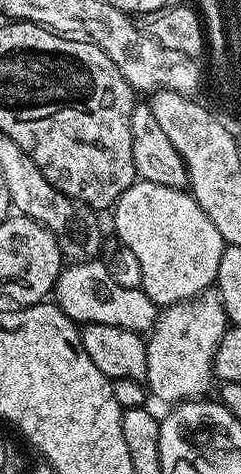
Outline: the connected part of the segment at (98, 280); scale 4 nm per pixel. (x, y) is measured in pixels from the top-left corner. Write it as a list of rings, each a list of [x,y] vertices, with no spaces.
[[[98,258],[78,264],[66,263],[57,279],[55,289],[57,307],[78,326],[102,324],[119,326],[123,330],[142,334],[148,333],[158,318],[159,306],[151,302],[151,298],[147,298],[147,294],[139,286],[128,288],[127,285],[120,284],[109,273],[109,268],[103,261],[104,259]]]

